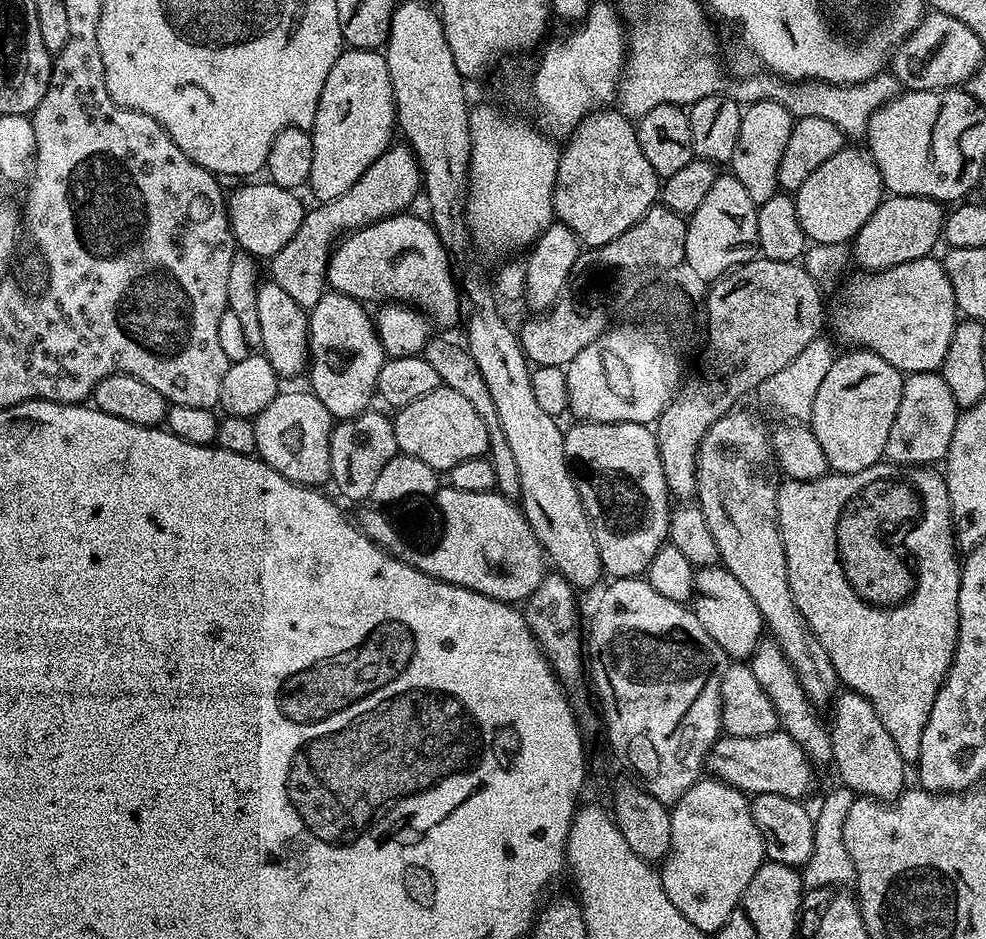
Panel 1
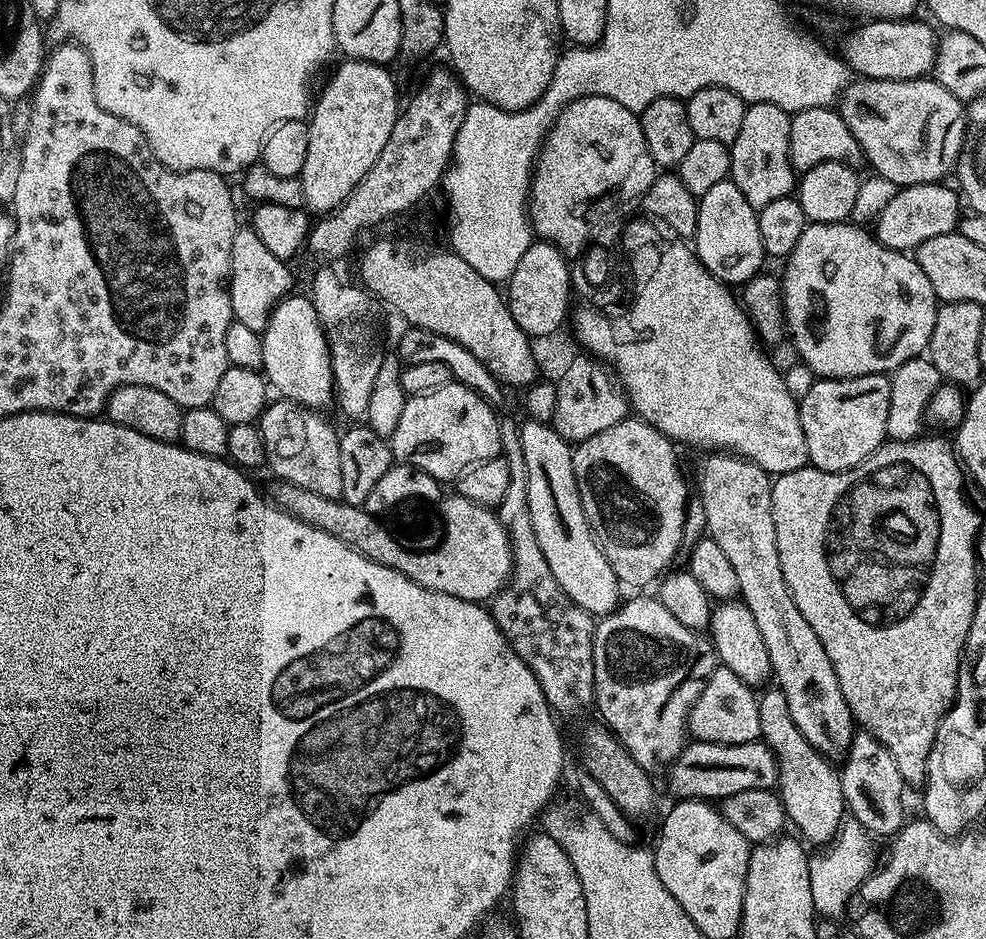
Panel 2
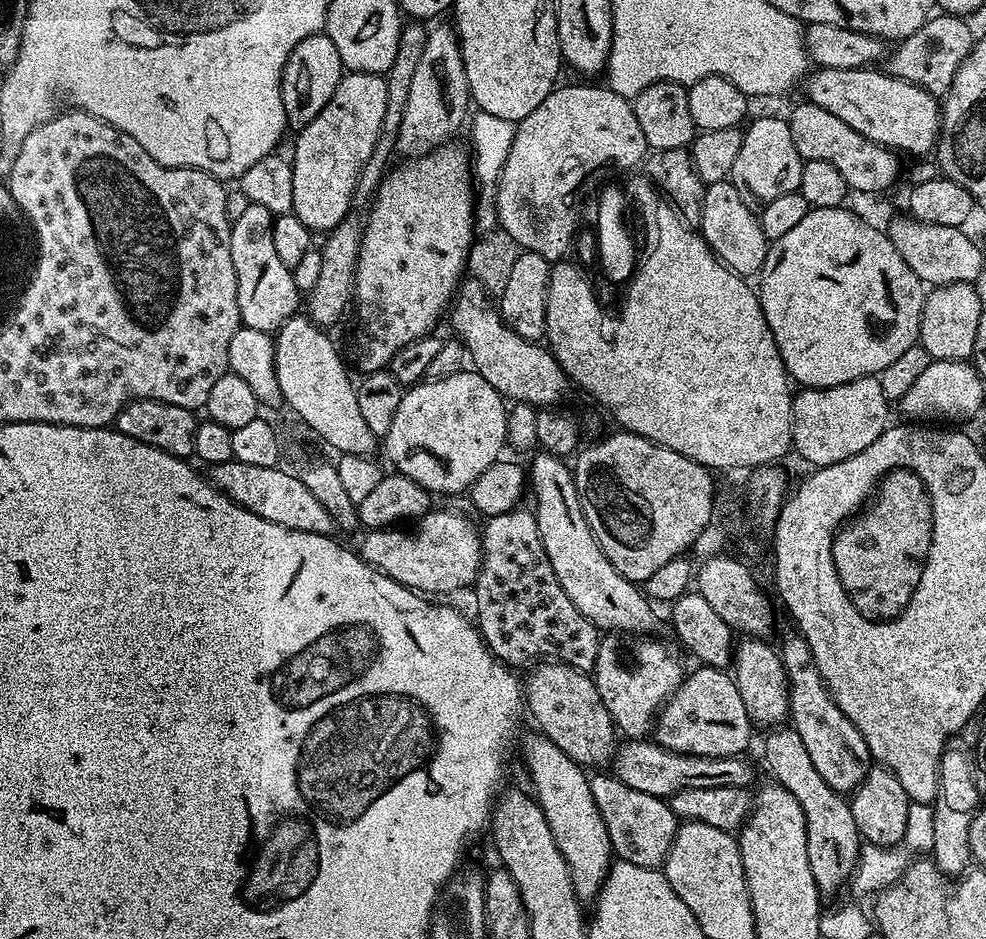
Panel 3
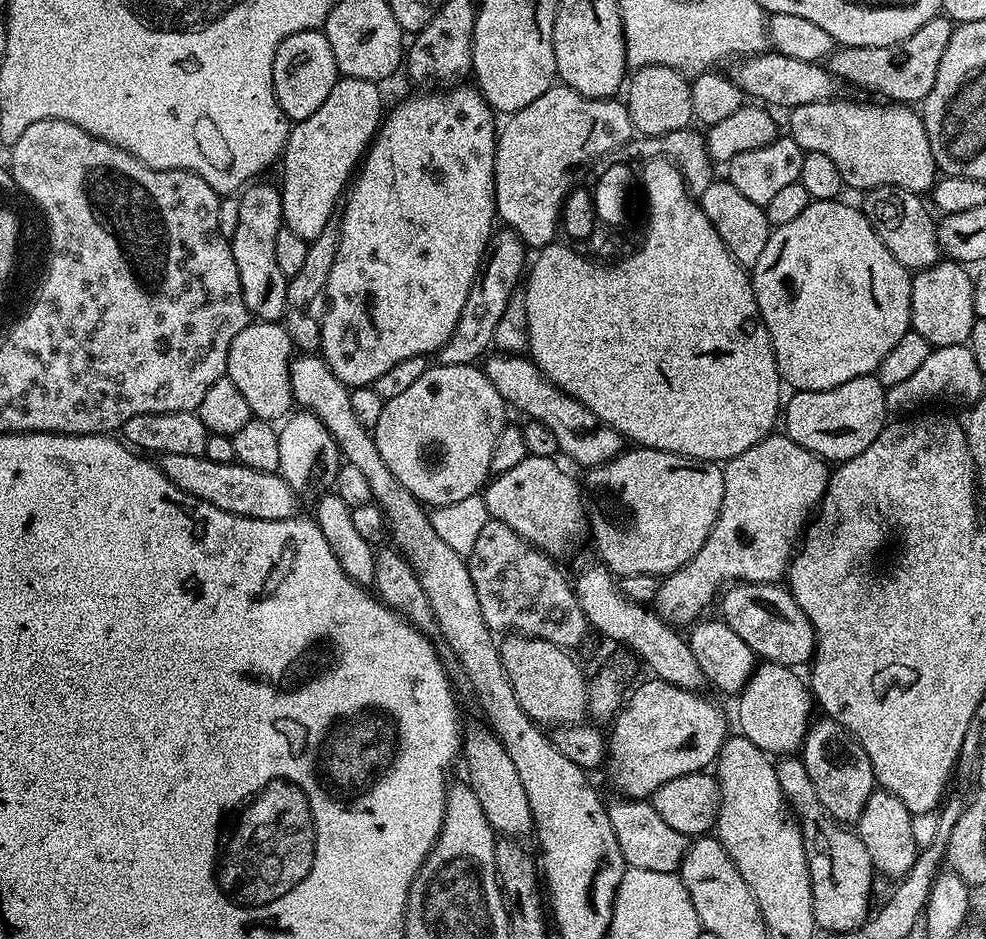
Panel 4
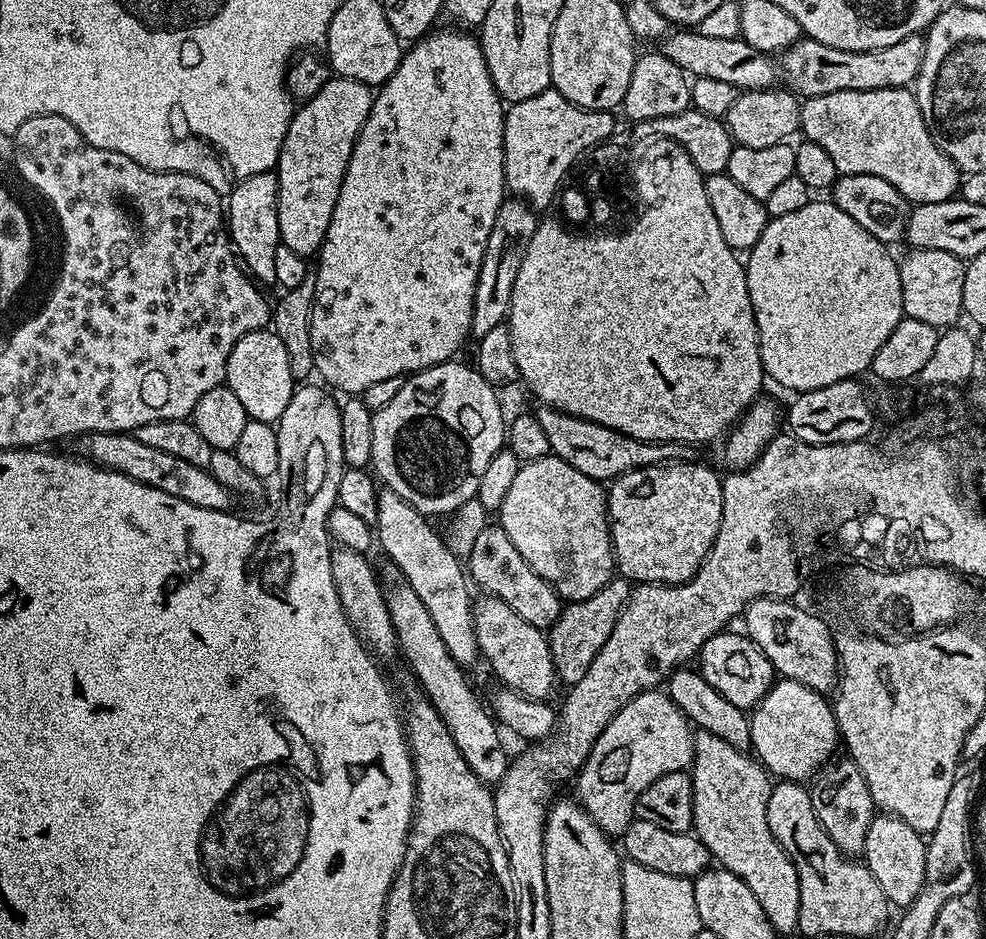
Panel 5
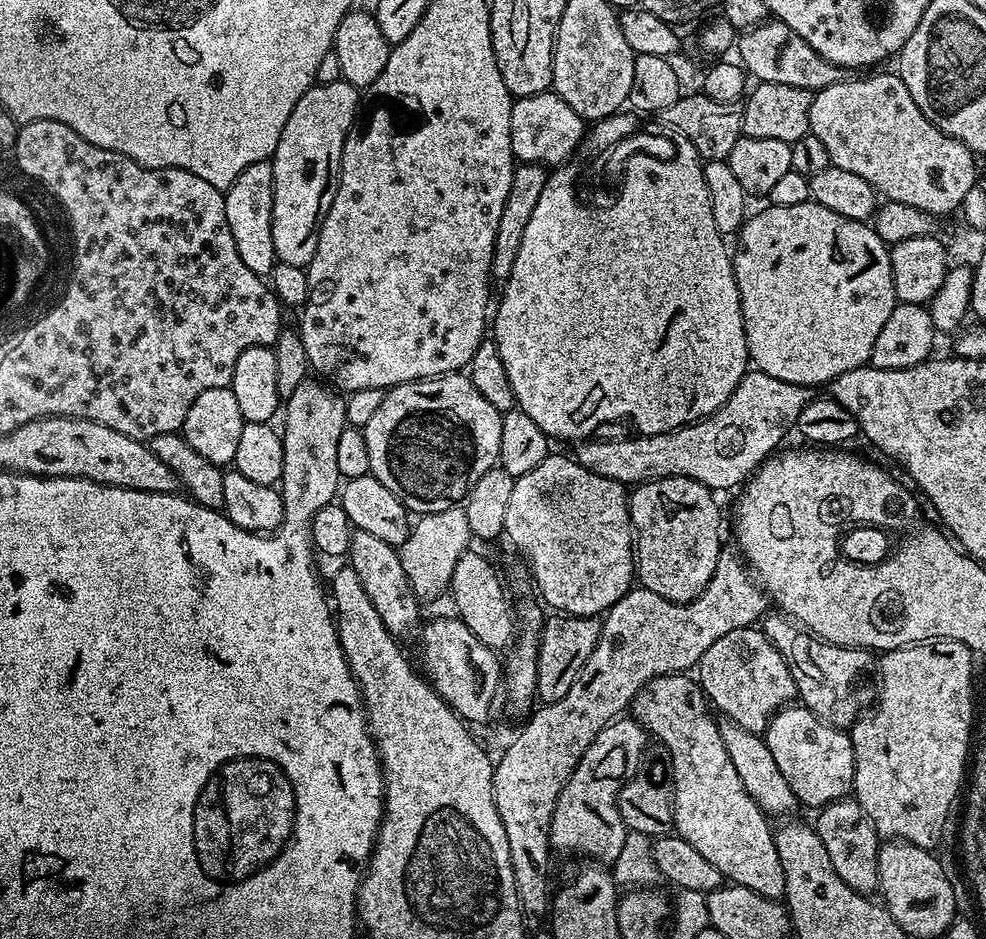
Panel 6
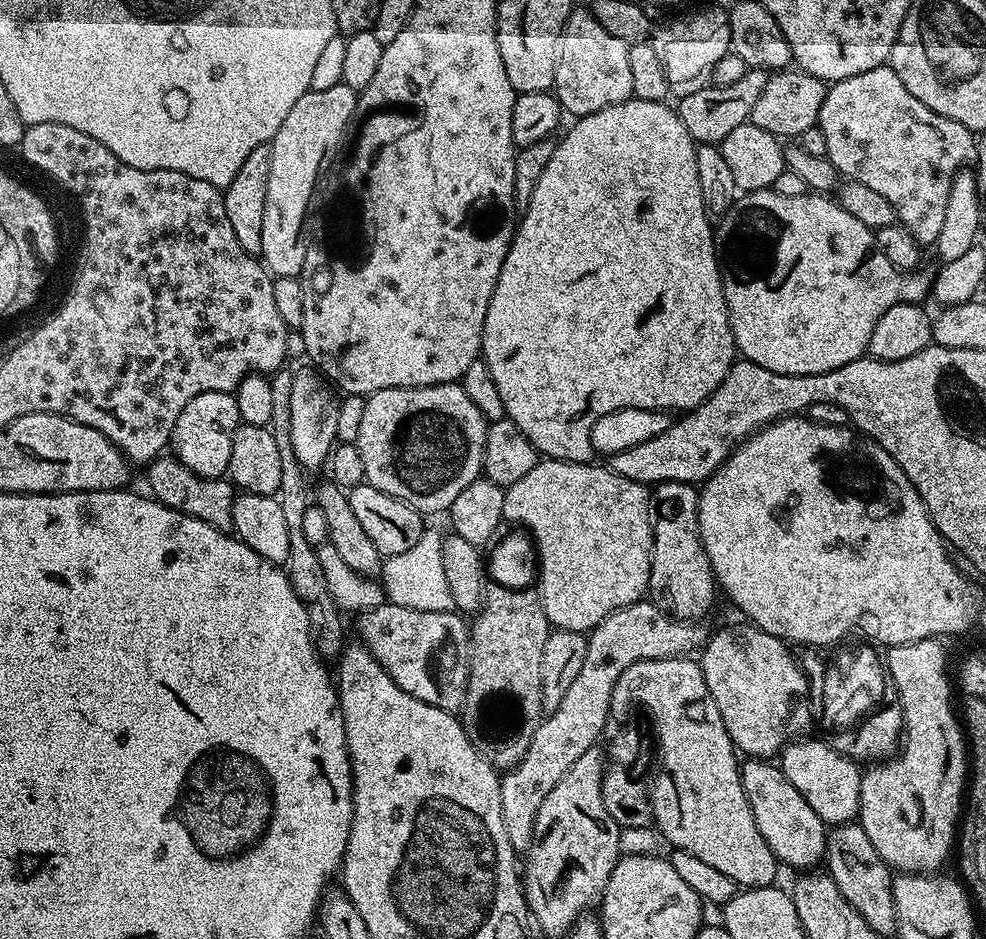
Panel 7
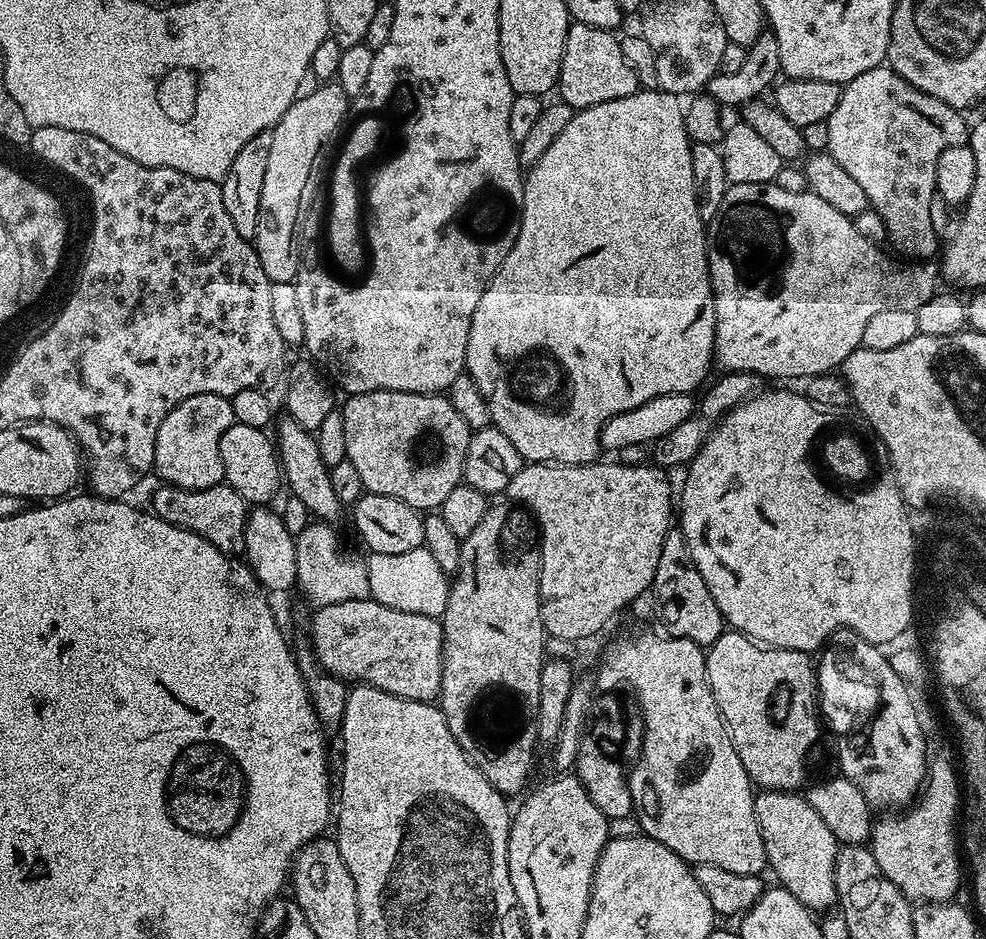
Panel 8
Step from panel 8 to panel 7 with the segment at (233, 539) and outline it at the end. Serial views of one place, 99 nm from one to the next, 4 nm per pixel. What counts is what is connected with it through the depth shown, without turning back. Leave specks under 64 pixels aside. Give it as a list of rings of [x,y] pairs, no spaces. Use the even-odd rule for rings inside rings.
[[[161,454],[147,465],[148,488],[151,499],[164,504],[170,510],[178,510],[187,516],[198,518],[218,530],[228,532],[232,528],[234,502],[237,489],[227,479],[208,480],[205,476],[196,476],[190,466],[186,466],[175,454]]]

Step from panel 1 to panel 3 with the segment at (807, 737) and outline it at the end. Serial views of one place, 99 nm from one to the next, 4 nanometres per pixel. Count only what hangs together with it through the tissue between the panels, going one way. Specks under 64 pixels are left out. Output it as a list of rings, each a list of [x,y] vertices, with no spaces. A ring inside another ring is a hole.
[[[777,726],[765,736],[768,737],[764,740],[764,764],[772,775],[769,777],[790,790],[790,794],[794,794],[795,800],[802,806],[802,814],[806,818],[806,854],[816,889],[828,894],[843,884],[845,887],[862,847],[862,837],[854,822],[851,803],[841,793],[826,786],[822,774],[814,770],[814,762],[810,762],[810,754],[806,754],[806,746],[802,746],[802,738],[798,738],[795,728]]]

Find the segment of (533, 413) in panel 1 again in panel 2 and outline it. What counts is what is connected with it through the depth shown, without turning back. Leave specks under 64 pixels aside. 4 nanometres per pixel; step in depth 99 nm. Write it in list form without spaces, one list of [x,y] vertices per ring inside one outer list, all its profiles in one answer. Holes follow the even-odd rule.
[[[531,418],[525,421],[520,424],[520,438],[522,455],[526,457],[526,491],[530,493],[530,519],[534,521],[534,534],[538,537],[538,546],[542,546],[546,566],[550,566],[550,574],[554,574],[558,586],[562,586],[564,593],[579,608],[586,610],[593,618],[608,616],[621,603],[622,585],[614,570],[610,570],[610,562],[606,562],[606,554],[602,554],[600,543],[596,541],[596,536],[582,510],[582,498],[578,494],[572,465],[573,445],[562,439],[552,429],[551,423]]]

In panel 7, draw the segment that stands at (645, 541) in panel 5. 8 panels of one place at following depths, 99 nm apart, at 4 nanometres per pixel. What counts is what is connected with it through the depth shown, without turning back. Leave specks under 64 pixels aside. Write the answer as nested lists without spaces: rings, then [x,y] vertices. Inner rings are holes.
[[[668,480],[654,492],[652,561],[647,595],[653,604],[676,620],[700,622],[718,597],[716,576],[706,558],[698,530],[698,492],[691,484]]]

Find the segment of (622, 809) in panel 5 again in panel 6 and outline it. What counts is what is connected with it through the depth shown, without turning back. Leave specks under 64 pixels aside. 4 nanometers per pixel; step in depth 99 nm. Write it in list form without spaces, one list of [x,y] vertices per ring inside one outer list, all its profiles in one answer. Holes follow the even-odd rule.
[[[617,718],[601,730],[598,738],[594,738],[556,799],[552,825],[548,827],[548,842],[555,851],[557,848],[560,852],[573,852],[576,856],[584,856],[580,858],[604,866],[616,863],[629,834],[616,803],[621,784],[641,771],[644,736],[646,729],[641,724],[631,718]]]

